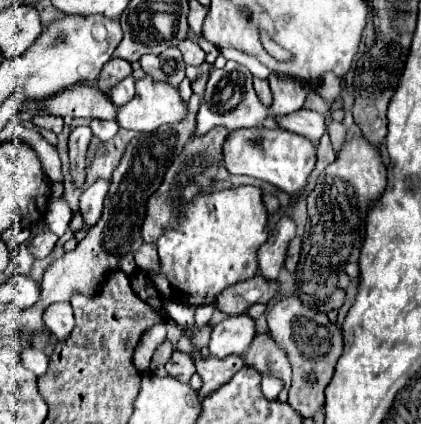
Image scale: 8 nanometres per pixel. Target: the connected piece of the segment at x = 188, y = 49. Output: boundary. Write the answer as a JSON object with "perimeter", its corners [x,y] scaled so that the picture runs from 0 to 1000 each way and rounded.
{"perimeter":[[[432,94],[428,104],[423,104],[423,113],[428,113],[428,123],[432,123],[432,132],[437,132],[437,146],[442,151],[451,151],[451,156],[475,156],[480,146],[485,146],[485,118],[466,104],[466,99],[456,99],[456,94]]]}

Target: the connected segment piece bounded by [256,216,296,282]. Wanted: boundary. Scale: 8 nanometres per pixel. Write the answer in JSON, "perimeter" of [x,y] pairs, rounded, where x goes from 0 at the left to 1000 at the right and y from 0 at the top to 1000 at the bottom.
{"perimeter":[[[675,509],[660,519],[641,561],[608,590],[613,604],[613,646],[637,665],[660,656],[660,642],[675,632],[684,571],[703,557],[703,528],[694,514]]]}

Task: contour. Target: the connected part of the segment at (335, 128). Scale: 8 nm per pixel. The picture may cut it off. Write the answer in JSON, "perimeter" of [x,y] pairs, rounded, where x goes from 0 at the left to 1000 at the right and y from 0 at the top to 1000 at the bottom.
{"perimeter":[[[784,288],[779,316],[784,316],[784,330],[789,330],[793,354],[803,358],[812,349],[812,340],[822,335],[822,302],[817,302],[817,292],[812,288]]]}

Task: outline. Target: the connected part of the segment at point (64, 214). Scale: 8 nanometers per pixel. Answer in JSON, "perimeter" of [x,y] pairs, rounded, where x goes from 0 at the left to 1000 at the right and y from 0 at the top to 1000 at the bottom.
{"perimeter":[[[152,467],[119,472],[114,500],[109,500],[109,519],[114,519],[114,538],[119,538],[133,557],[147,557],[147,552],[162,542],[166,514],[171,514],[171,500],[166,500],[166,491],[162,491],[162,481],[157,481]]]}

